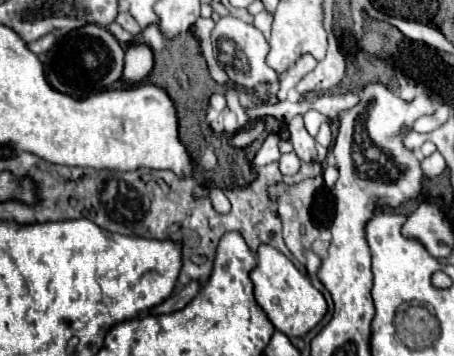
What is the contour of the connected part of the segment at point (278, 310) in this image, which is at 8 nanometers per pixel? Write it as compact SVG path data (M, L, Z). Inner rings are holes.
M268 244L258 248L258 266L250 272L250 280L254 284L256 302L266 312L274 328L286 336L306 336L328 312L322 292L312 286L308 276L302 276L282 252Z

